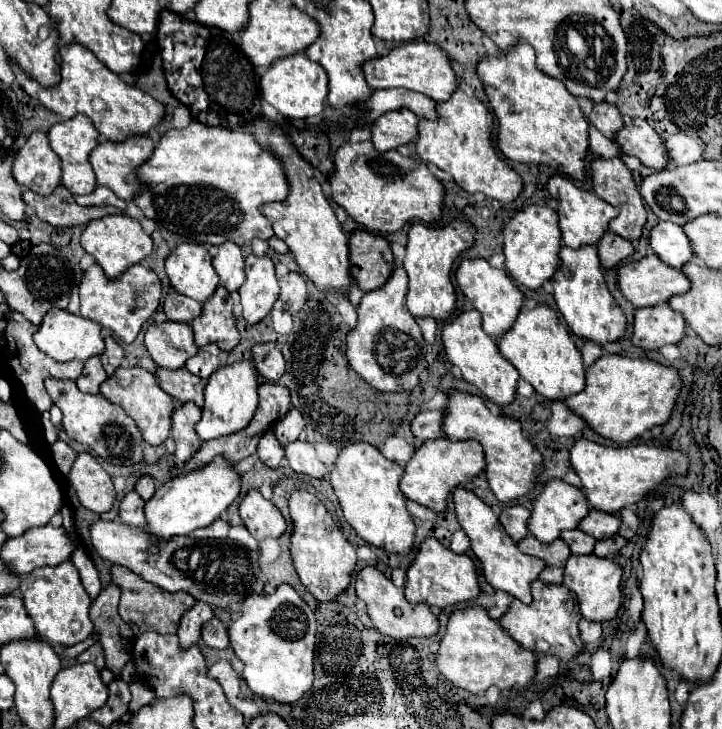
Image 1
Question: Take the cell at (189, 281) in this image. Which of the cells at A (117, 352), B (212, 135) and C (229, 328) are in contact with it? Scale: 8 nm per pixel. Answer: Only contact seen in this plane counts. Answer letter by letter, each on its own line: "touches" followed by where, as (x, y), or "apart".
A: apart
B: touches (199, 244)
C: touches (212, 294)

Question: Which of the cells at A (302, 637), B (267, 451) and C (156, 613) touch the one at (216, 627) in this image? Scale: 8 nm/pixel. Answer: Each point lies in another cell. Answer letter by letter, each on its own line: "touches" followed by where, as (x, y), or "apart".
A: touches (228, 636)
B: apart
C: apart

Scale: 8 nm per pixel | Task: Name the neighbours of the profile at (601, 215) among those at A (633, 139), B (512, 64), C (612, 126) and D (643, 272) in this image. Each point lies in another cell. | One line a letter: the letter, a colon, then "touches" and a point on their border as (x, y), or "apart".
A: apart
B: touches (568, 177)
C: apart
D: apart

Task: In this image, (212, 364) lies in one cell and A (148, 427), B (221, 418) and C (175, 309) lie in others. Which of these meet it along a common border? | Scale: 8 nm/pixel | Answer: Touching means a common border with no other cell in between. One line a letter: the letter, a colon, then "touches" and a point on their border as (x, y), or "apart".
A: apart
B: touches (212, 372)
C: apart

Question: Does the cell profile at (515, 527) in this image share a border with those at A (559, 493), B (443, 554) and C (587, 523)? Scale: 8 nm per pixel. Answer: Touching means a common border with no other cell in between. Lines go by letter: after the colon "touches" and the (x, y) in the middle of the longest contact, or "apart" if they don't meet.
A: touches (528, 520)
B: apart
C: apart

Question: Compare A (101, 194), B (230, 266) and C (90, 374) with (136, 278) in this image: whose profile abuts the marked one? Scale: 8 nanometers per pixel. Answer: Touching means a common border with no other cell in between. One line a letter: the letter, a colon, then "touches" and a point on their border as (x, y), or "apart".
A: apart
B: apart
C: apart

